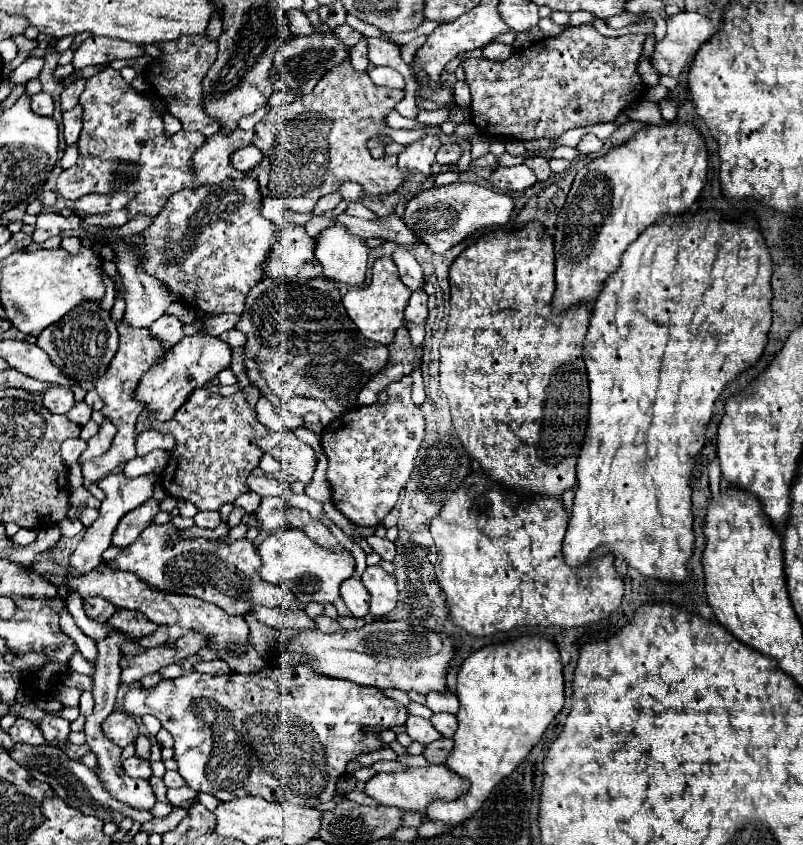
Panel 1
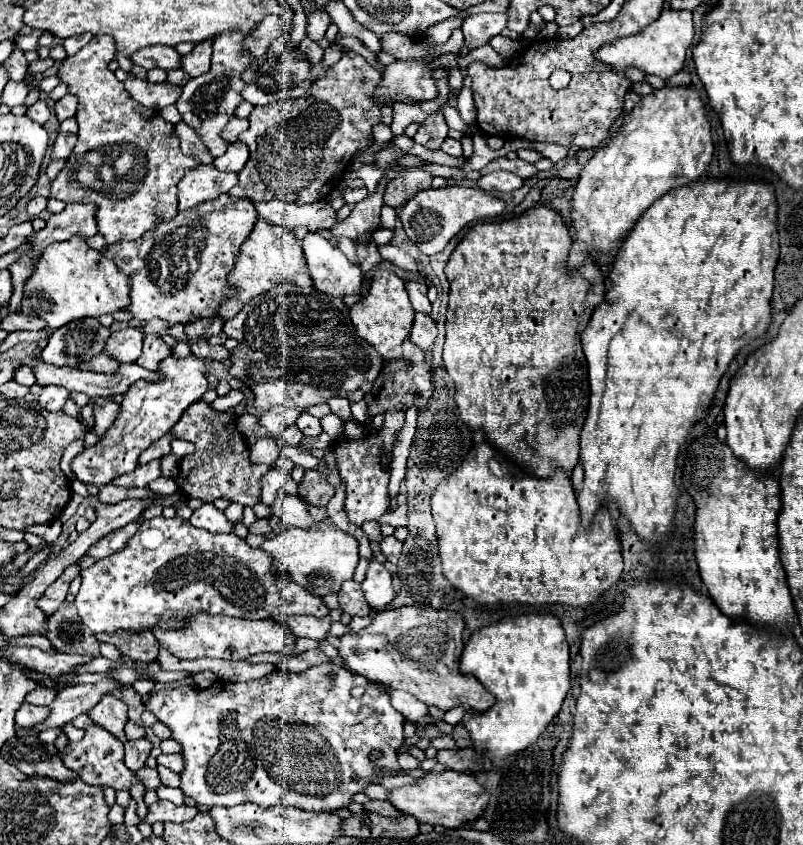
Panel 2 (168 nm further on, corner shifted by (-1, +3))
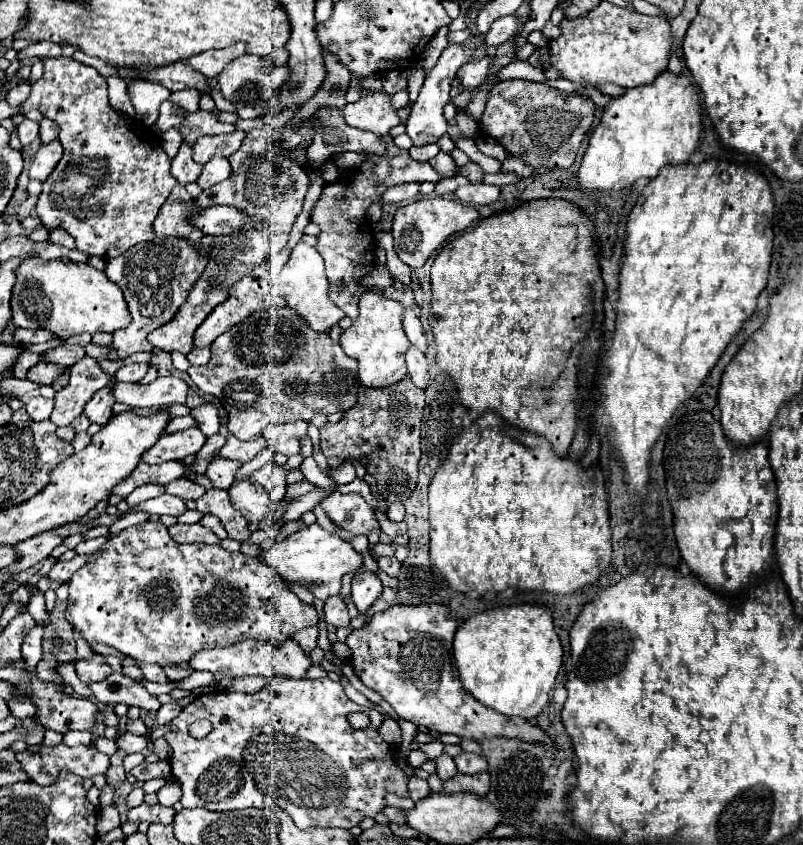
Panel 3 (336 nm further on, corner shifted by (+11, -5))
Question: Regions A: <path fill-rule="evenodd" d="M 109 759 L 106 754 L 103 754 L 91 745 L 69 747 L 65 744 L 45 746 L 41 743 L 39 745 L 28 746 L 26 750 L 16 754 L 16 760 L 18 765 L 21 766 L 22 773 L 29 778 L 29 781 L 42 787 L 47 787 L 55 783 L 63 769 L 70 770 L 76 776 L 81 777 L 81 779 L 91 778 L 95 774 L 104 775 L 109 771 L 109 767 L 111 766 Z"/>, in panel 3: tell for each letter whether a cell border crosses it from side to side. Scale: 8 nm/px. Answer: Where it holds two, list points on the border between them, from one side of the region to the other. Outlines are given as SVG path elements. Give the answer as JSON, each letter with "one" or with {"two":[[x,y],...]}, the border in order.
{"A":"one"}

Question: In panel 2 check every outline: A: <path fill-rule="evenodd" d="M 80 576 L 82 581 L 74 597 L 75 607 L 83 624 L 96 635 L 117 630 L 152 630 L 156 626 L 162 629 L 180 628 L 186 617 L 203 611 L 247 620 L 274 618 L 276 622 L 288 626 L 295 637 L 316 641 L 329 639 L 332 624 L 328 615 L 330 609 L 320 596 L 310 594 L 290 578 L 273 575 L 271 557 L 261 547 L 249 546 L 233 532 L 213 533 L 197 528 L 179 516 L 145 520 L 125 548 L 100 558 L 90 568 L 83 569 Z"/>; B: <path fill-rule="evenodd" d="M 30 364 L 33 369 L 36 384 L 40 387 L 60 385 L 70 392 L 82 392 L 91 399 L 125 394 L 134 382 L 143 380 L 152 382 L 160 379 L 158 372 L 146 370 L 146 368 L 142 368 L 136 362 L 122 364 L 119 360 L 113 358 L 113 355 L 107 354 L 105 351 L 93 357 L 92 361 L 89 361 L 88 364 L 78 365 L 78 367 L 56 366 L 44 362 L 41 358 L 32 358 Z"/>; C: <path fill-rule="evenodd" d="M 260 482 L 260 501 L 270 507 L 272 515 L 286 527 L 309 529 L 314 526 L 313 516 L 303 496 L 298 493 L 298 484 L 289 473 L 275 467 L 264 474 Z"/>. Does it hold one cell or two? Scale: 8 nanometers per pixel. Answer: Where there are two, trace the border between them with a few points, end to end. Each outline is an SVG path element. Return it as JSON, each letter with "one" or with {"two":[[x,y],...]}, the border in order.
{"A":{"two":[[327,615],[317,617],[311,614],[278,614],[273,617]]},"B":{"two":[[122,364],[115,373],[100,373],[88,368],[80,369],[77,367]]},"C":{"two":[[298,494],[282,491],[269,506]]}}

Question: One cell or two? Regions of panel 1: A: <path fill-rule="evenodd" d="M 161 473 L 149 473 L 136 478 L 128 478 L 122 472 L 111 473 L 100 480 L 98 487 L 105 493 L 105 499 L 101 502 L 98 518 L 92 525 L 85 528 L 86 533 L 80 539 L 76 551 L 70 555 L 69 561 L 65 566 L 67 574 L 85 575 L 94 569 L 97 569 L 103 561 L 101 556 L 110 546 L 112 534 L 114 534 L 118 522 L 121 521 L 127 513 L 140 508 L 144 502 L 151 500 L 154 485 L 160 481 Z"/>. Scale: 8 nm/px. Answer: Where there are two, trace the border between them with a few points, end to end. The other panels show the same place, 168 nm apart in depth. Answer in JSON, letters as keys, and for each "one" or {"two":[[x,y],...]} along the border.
{"A":"one"}

